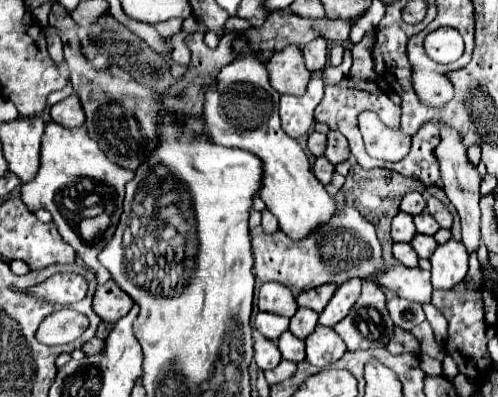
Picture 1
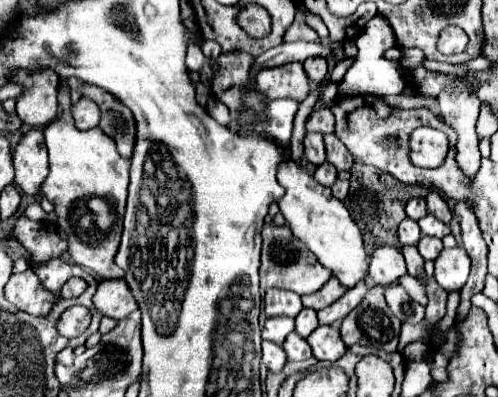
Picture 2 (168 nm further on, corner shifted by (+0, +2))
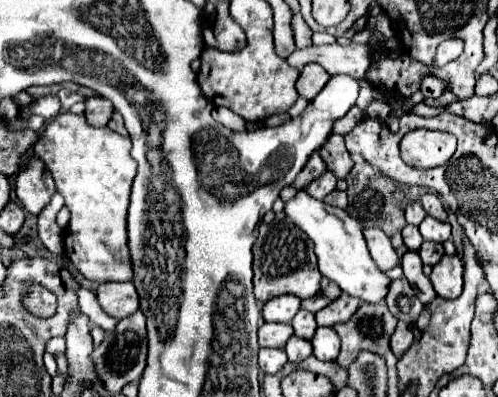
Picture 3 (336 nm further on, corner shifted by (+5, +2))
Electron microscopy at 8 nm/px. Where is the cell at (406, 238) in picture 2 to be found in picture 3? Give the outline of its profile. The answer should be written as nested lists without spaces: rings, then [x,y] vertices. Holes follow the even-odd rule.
[[[406,225],[402,229],[402,239],[404,239],[404,245],[410,251],[418,251],[420,245],[422,245],[422,241],[424,241],[422,235],[420,235],[420,231],[418,231],[418,227],[414,227],[414,225]]]

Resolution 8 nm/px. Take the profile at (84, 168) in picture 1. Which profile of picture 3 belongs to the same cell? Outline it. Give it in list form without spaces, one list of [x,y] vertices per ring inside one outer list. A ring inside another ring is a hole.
[[[60,113],[44,125],[34,153],[50,169],[56,191],[70,209],[64,235],[64,251],[74,267],[90,281],[130,281],[132,265],[126,243],[126,209],[130,187],[136,175],[136,161],[130,157],[130,139],[108,127],[90,127],[82,115]]]

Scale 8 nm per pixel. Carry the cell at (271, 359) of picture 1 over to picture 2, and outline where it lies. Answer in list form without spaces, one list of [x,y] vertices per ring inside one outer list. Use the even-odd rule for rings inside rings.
[[[263,341],[263,363],[267,365],[267,369],[271,373],[279,373],[283,369],[283,365],[287,363],[283,347],[275,345],[271,341]]]

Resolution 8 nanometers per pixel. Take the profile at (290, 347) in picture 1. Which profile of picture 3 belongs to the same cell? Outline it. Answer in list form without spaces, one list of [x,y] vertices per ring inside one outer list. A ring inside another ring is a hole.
[[[296,335],[290,337],[290,341],[286,343],[284,349],[286,349],[286,353],[288,353],[288,361],[290,361],[290,363],[298,363],[298,361],[302,361],[302,359],[306,359],[306,357],[312,355],[312,345],[310,345],[310,341],[306,341],[306,339],[302,339],[302,337],[296,337]]]

